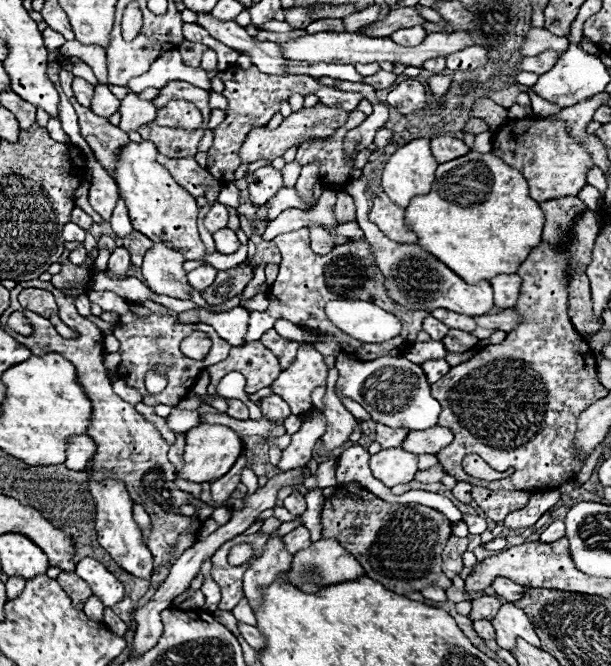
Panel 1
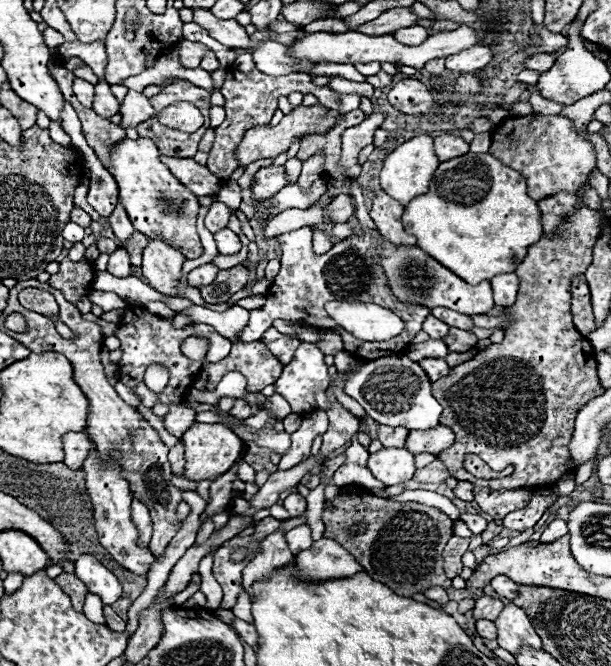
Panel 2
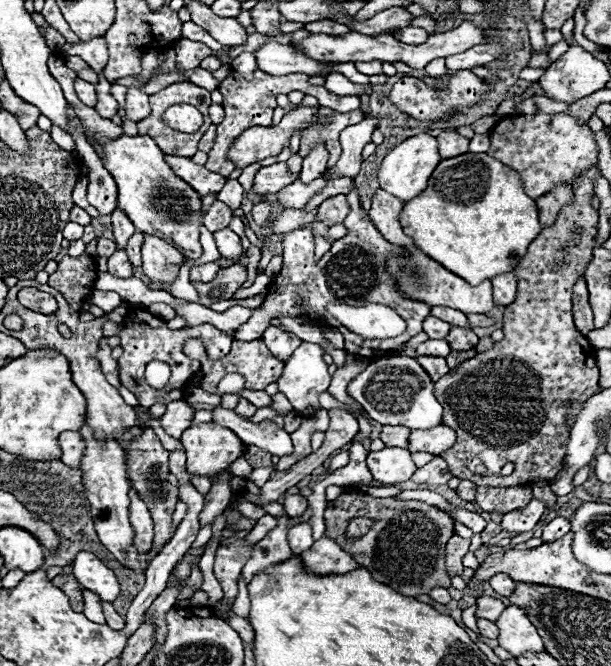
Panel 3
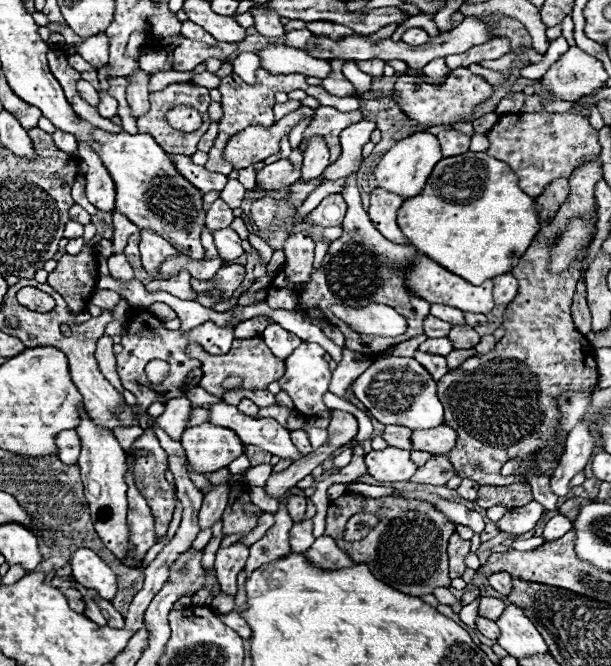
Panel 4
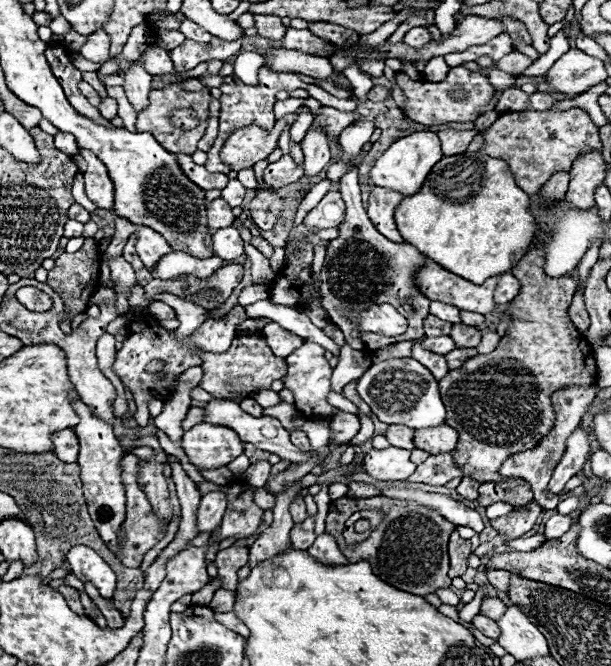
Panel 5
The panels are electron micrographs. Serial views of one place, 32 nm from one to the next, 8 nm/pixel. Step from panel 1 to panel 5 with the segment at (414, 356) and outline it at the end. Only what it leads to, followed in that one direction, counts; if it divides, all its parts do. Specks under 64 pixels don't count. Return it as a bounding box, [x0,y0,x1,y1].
[422,336,456,356]

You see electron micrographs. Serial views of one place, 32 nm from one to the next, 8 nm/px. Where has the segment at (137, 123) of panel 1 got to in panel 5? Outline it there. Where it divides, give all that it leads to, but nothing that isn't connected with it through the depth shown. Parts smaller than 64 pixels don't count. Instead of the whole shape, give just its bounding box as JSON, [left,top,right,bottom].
[124,60,152,112]

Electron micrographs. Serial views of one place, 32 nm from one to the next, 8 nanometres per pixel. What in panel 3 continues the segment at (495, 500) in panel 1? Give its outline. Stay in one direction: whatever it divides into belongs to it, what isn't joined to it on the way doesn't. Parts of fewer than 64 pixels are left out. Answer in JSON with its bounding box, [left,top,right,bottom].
[476,486,532,512]

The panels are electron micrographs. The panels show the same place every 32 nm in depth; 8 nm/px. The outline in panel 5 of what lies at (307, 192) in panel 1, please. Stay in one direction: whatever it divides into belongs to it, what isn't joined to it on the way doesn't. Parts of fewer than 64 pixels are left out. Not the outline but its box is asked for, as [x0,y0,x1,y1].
[300,131,330,176]

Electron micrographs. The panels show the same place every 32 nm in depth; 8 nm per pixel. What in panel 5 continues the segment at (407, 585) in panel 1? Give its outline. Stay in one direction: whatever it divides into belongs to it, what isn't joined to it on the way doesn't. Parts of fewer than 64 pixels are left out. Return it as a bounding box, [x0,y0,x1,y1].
[326,496,456,596]

